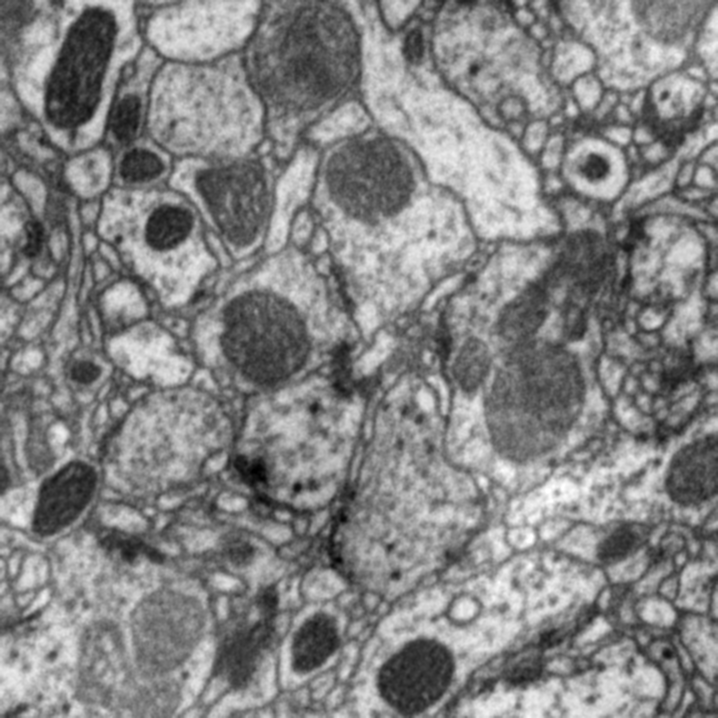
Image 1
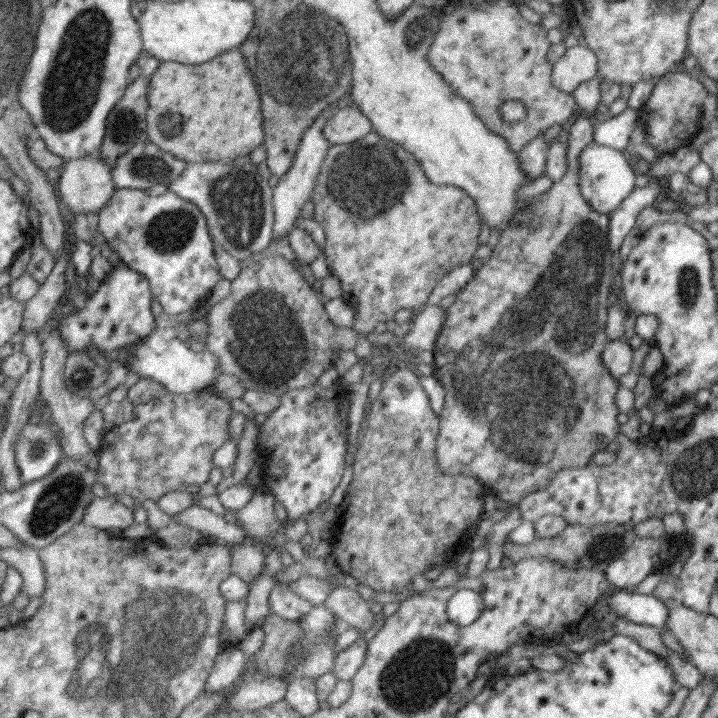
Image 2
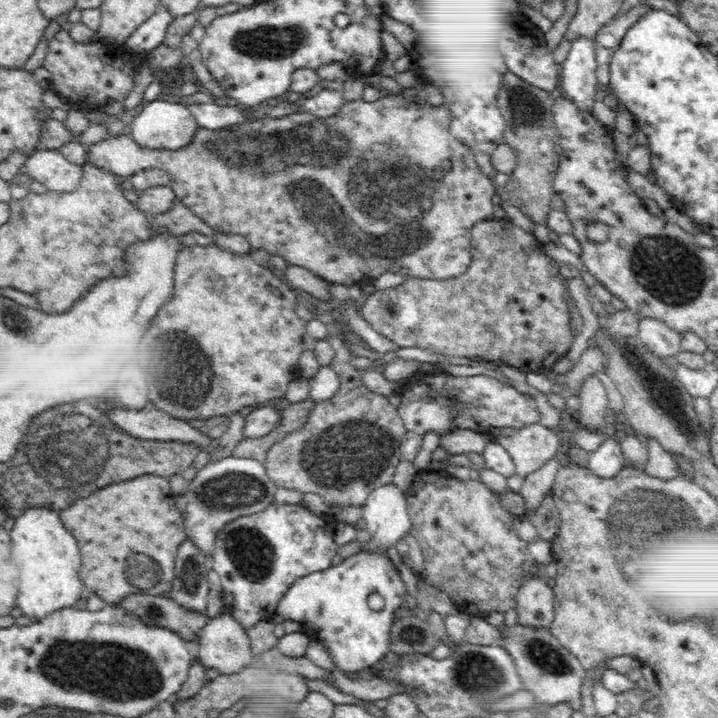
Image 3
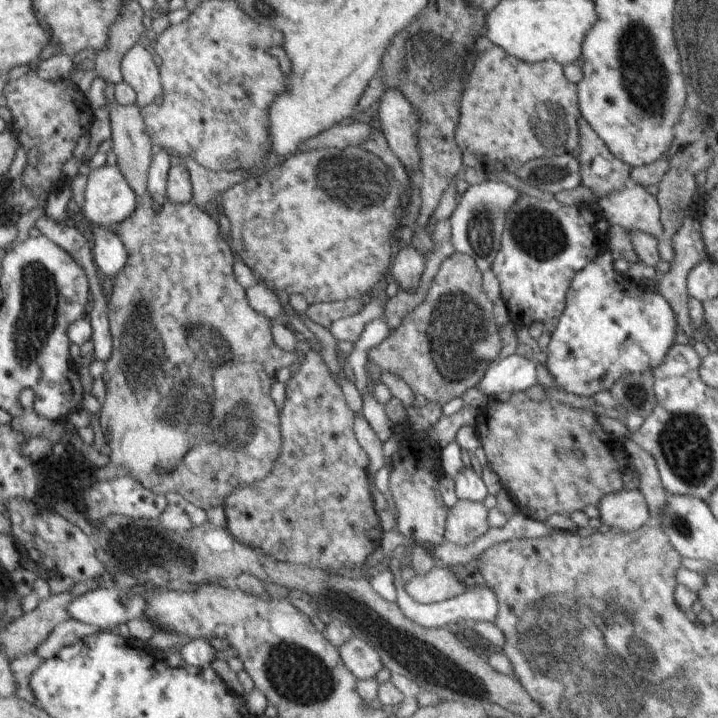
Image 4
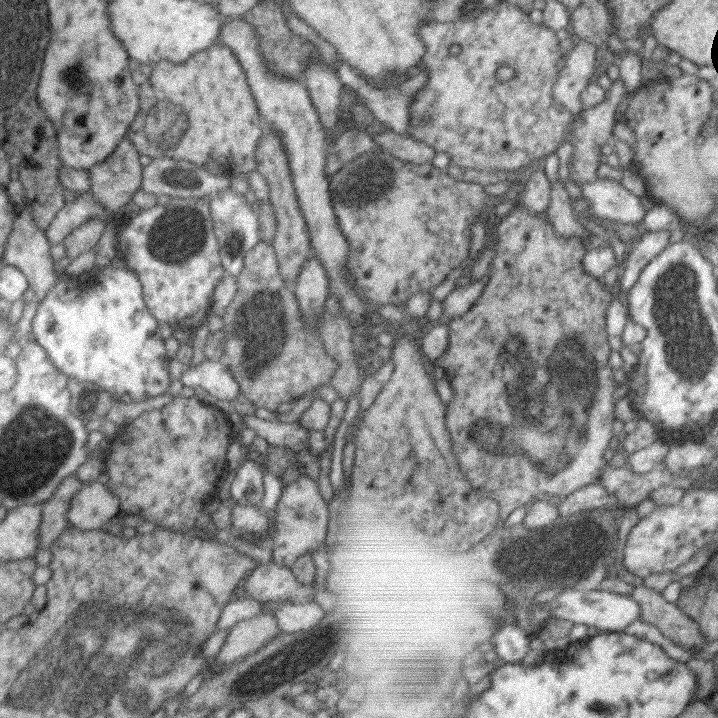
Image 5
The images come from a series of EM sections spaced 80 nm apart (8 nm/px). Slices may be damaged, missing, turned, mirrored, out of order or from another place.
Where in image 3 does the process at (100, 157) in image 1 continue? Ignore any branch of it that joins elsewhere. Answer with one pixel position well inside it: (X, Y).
(224, 644)

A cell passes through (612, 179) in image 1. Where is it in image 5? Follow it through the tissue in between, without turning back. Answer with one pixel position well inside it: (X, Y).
(608, 201)

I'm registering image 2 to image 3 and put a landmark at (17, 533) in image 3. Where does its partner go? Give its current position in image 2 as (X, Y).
(218, 2)

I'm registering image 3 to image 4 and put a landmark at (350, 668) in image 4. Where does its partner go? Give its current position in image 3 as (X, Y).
(666, 322)

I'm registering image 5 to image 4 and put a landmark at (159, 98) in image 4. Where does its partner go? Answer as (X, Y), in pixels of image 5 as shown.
(558, 98)

